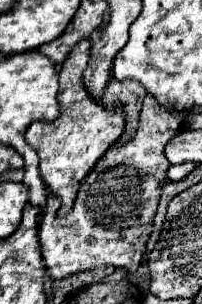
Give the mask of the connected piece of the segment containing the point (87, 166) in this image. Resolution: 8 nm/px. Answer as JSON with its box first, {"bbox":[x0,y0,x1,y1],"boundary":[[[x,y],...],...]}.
{"bbox":[25,39,125,215],"boundary":[[[81,39],[59,71],[59,105],[61,115],[57,121],[47,123],[31,123],[31,127],[25,133],[27,143],[39,153],[39,171],[43,181],[49,185],[51,193],[61,197],[61,209],[57,215],[65,215],[73,209],[75,203],[75,191],[81,185],[81,179],[93,169],[93,163],[101,159],[101,155],[121,137],[125,129],[125,111],[123,107],[115,105],[107,109],[103,103],[97,103],[89,91],[83,85],[83,71],[89,61],[91,41]]]}

